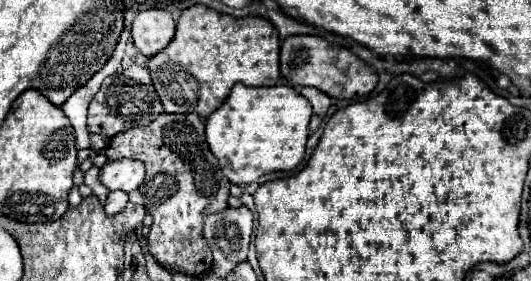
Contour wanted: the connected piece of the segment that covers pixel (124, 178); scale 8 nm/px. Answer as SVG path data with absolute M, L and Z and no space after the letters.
M129 158L107 162L99 172L99 180L107 190L123 190L123 192L137 190L143 182L143 176L145 166Z

